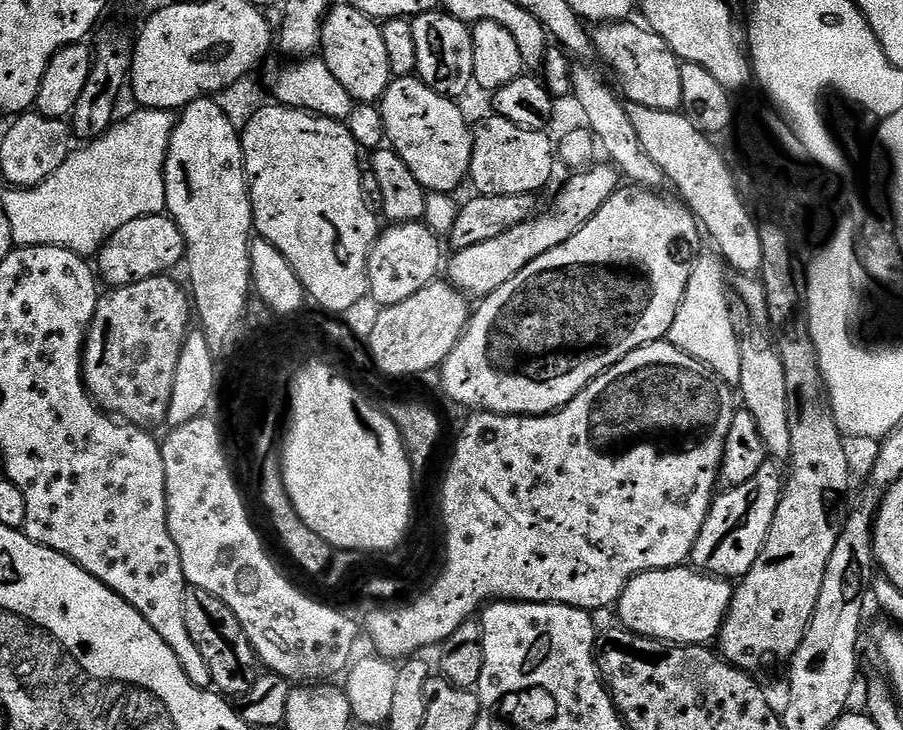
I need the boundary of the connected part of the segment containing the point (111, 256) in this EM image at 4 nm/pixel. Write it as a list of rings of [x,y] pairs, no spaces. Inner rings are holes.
[[[143,216],[134,218],[134,222],[126,222],[126,226],[112,235],[99,250],[94,260],[94,268],[99,279],[108,283],[109,289],[130,286],[134,282],[146,282],[146,278],[154,278],[171,273],[171,268],[181,267],[184,260],[184,239],[182,230],[172,221],[171,216]]]

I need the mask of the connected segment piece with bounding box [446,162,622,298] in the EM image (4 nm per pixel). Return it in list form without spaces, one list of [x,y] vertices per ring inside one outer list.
[[[603,163],[597,168],[588,166],[572,174],[564,189],[557,194],[552,212],[541,211],[525,224],[514,226],[514,230],[506,230],[506,234],[490,238],[490,242],[481,242],[478,246],[470,246],[470,250],[455,253],[451,257],[452,265],[446,268],[452,287],[460,289],[468,298],[486,297],[498,290],[498,286],[510,282],[514,274],[530,266],[534,258],[542,258],[542,254],[554,250],[554,246],[562,246],[562,242],[574,238],[574,234],[578,234],[578,230],[582,230],[582,226],[586,226],[586,222],[590,222],[590,218],[594,218],[594,214],[598,214],[598,210],[602,210],[604,203],[621,187],[620,173],[611,163]]]

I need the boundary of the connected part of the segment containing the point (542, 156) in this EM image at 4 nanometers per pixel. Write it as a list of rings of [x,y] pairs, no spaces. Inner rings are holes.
[[[489,114],[480,125],[475,125],[474,135],[472,137],[472,161],[468,167],[470,173],[470,184],[476,187],[475,191],[482,196],[517,196],[518,194],[526,194],[531,196],[533,194],[539,193],[539,188],[544,188],[552,180],[552,167],[558,164],[558,156],[554,151],[554,140],[548,137],[549,133],[547,131],[535,132],[534,130],[522,130],[522,126],[518,126],[514,122],[510,122],[506,118],[495,114]]]

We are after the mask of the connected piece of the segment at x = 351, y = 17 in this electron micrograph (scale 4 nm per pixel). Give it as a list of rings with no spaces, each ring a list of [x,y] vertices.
[[[346,2],[333,3],[324,19],[320,35],[319,55],[330,66],[330,74],[346,86],[353,101],[375,105],[384,96],[394,77],[390,70],[390,58],[382,43],[382,27],[366,14],[354,10]]]

